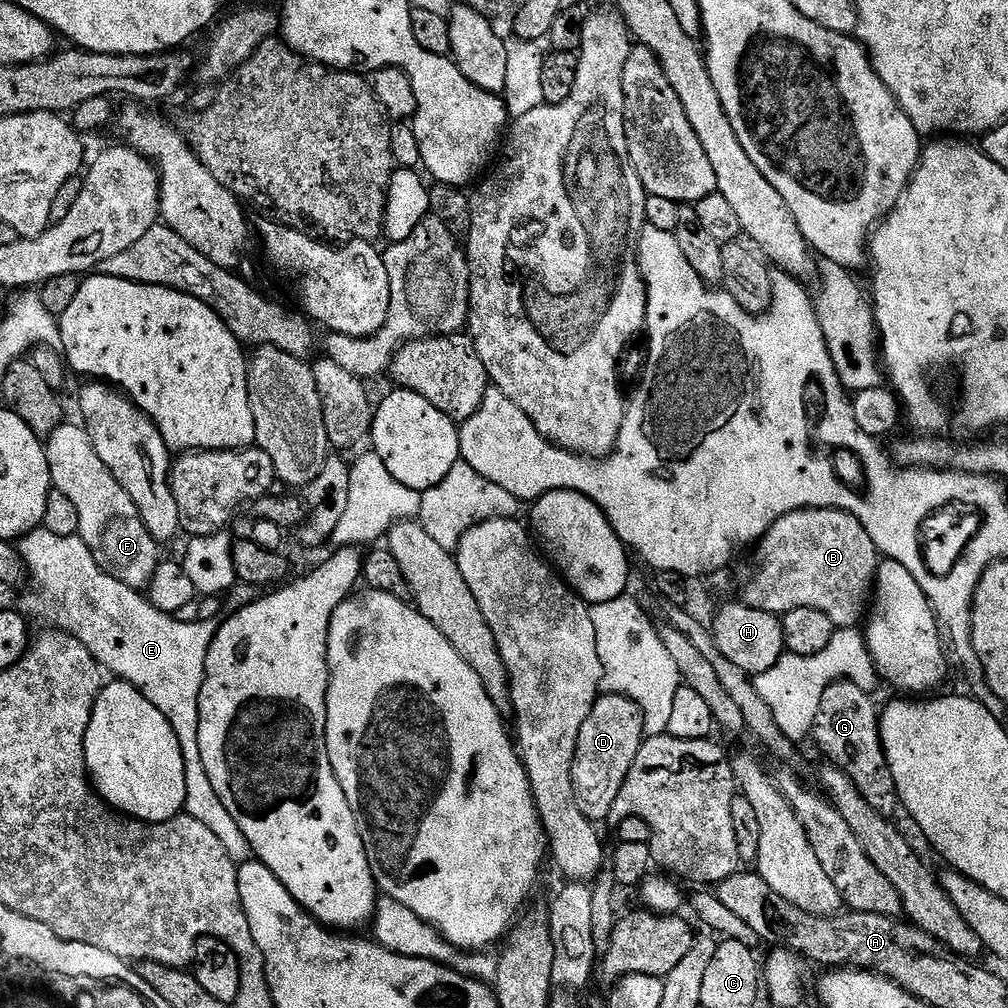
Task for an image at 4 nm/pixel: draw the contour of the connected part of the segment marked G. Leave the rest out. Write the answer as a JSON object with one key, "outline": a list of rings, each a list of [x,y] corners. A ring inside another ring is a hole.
{"outline":[[[852,680],[836,681],[835,684],[828,687],[826,694],[822,694],[822,702],[818,702],[818,714],[814,718],[811,739],[816,740],[817,746],[828,755],[827,759],[831,763],[848,775],[850,782],[858,790],[858,794],[862,794],[862,798],[866,798],[866,802],[870,806],[874,806],[874,810],[878,810],[878,814],[892,818],[895,817],[896,808],[898,812],[898,797],[894,786],[894,774],[890,774],[890,766],[886,762],[886,754],[880,737],[878,704],[876,708],[872,699],[873,697],[869,693],[854,686]]]}

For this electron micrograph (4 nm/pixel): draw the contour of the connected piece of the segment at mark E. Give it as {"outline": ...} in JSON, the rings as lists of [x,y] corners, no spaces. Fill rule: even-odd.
{"outline":[[[41,526],[22,537],[18,549],[28,568],[30,582],[37,588],[37,592],[25,598],[25,606],[45,616],[53,629],[78,638],[105,673],[135,686],[166,714],[170,726],[174,726],[174,734],[178,734],[186,762],[184,812],[207,826],[235,864],[245,864],[252,856],[250,842],[246,842],[246,834],[242,834],[238,822],[230,818],[230,810],[222,806],[222,798],[218,798],[210,774],[202,766],[202,750],[198,750],[200,691],[217,621],[200,619],[200,604],[196,602],[182,606],[174,614],[158,610],[143,591],[103,572],[98,562],[94,562],[90,546],[86,546],[79,534],[58,538],[58,534],[50,534],[50,530]]]}

